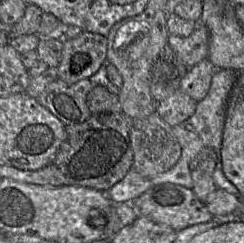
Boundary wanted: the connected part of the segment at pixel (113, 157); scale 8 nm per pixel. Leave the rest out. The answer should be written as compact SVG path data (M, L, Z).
M122 112L92 114L87 120L66 126L66 135L53 159L65 185L76 185L107 192L121 181L133 166L130 143L132 120Z

